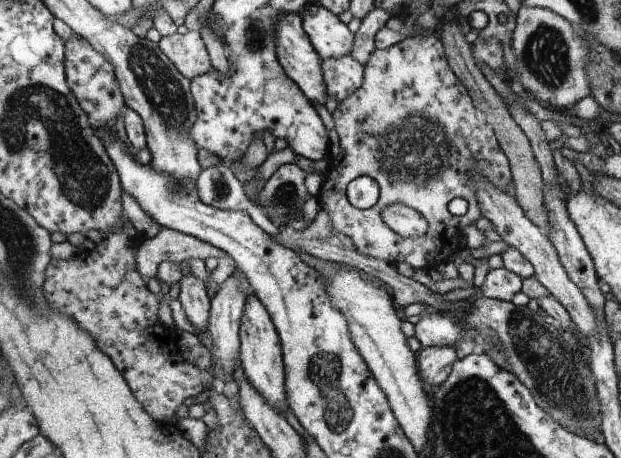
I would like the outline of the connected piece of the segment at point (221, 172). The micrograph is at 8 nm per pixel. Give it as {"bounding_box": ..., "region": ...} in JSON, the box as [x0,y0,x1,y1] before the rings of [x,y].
{"bounding_box":[196,163,250,210],"region":[[[227,163],[204,169],[196,189],[200,200],[220,210],[246,210],[250,204],[243,184]]]}

